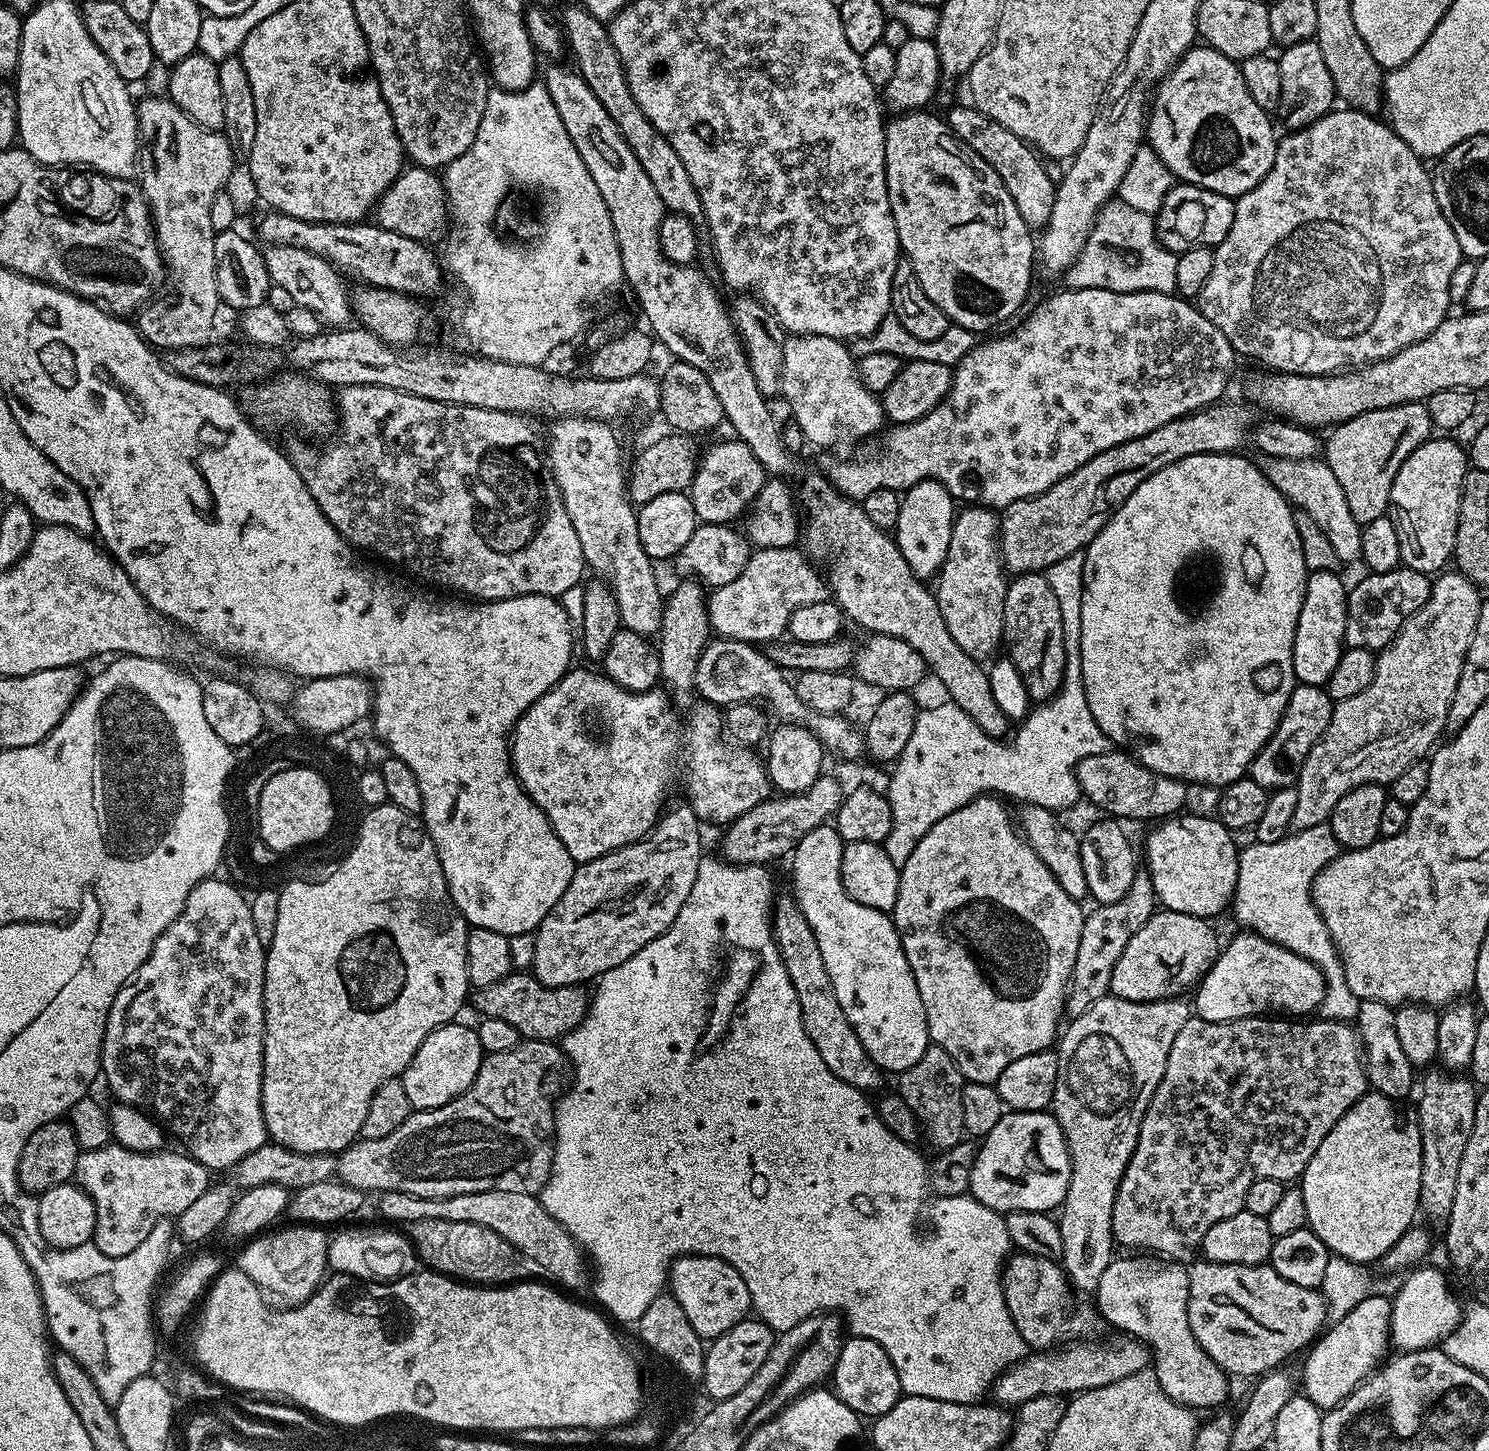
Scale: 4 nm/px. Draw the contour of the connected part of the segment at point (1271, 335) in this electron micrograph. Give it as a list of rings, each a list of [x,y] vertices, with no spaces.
[[[1348,106],[1341,107],[1341,109],[1341,112],[1339,110],[1328,112],[1322,118],[1314,121],[1310,126],[1289,131],[1287,133],[1288,137],[1285,140],[1283,137],[1277,143],[1276,153],[1274,154],[1274,166],[1270,166],[1266,178],[1262,178],[1262,182],[1258,182],[1258,186],[1254,186],[1254,190],[1235,197],[1234,226],[1230,226],[1230,234],[1226,234],[1226,238],[1222,238],[1222,242],[1215,245],[1212,254],[1214,267],[1210,270],[1210,278],[1206,278],[1206,286],[1202,286],[1202,290],[1194,298],[1194,303],[1200,309],[1201,314],[1207,320],[1212,320],[1214,326],[1218,326],[1218,330],[1222,330],[1222,334],[1226,334],[1226,338],[1234,351],[1241,357],[1253,356],[1254,359],[1261,360],[1264,364],[1269,364],[1272,367],[1269,369],[1275,370],[1276,372],[1297,372],[1299,376],[1330,376],[1345,370],[1362,368],[1364,365],[1372,364],[1376,360],[1385,360],[1394,354],[1398,354],[1406,346],[1410,346],[1414,342],[1418,342],[1422,338],[1429,336],[1449,315],[1450,305],[1452,304],[1452,299],[1450,298],[1450,277],[1454,275],[1454,266],[1460,264],[1462,253],[1458,246],[1458,238],[1454,238],[1454,230],[1450,230],[1450,222],[1446,222],[1446,214],[1442,214],[1442,210],[1438,206],[1438,198],[1434,198],[1432,177],[1429,169],[1424,169],[1425,161],[1421,157],[1416,156],[1414,150],[1410,150],[1410,146],[1406,146],[1406,142],[1402,142],[1400,135],[1385,123],[1383,119],[1366,112],[1357,112]]]

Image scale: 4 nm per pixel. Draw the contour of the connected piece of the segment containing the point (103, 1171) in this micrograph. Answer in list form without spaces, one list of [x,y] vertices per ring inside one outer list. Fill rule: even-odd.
[[[115,1142],[98,1150],[81,1151],[75,1183],[94,1202],[94,1234],[91,1243],[107,1256],[130,1254],[158,1222],[178,1218],[210,1187],[209,1169],[183,1151],[135,1152]]]

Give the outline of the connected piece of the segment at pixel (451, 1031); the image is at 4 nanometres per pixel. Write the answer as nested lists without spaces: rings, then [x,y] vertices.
[[[460,1023],[444,1024],[434,1029],[422,1046],[418,1046],[414,1058],[406,1066],[402,1079],[413,1109],[446,1106],[446,1102],[458,1098],[474,1082],[486,1053],[478,1042],[475,1027],[467,1028]]]

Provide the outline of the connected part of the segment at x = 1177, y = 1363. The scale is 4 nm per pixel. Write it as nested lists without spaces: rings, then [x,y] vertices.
[[[1154,1256],[1145,1257],[1113,1259],[1099,1279],[1099,1286],[1094,1293],[1096,1304],[1101,1314],[1120,1329],[1121,1333],[1142,1340],[1148,1345],[1152,1353],[1152,1371],[1158,1378],[1162,1390],[1165,1390],[1170,1398],[1193,1410],[1218,1406],[1228,1396],[1230,1378],[1227,1372],[1206,1354],[1190,1330],[1188,1268],[1179,1261]]]

